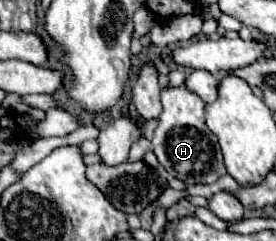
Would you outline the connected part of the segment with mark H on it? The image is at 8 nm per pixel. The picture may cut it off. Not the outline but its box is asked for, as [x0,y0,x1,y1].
[151,88,225,186]

